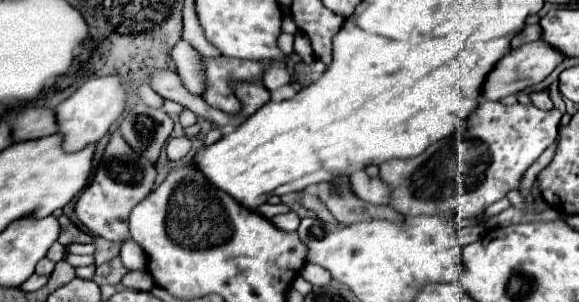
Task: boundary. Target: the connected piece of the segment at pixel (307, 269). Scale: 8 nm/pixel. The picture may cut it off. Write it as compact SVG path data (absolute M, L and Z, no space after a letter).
M305 264L299 272L299 276L303 276L307 282L311 282L313 286L327 286L331 282L331 274L329 270L317 266L317 264Z

